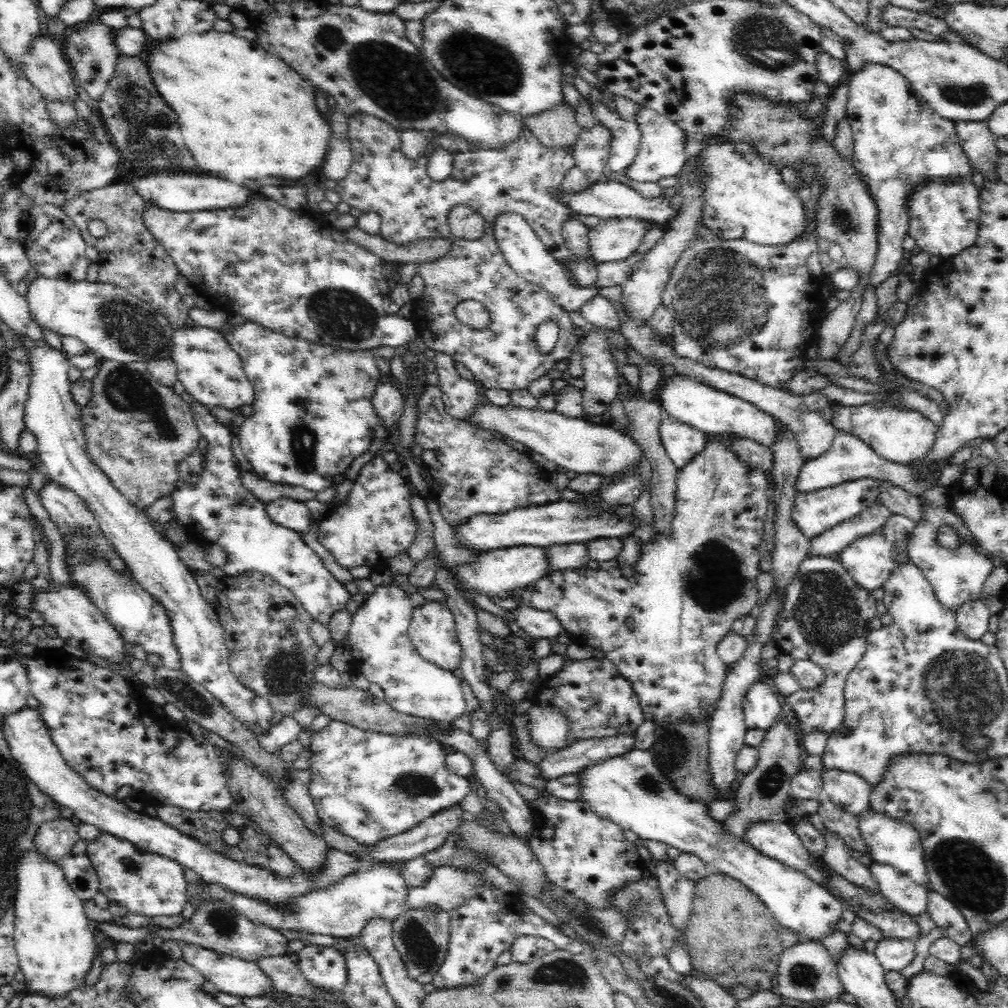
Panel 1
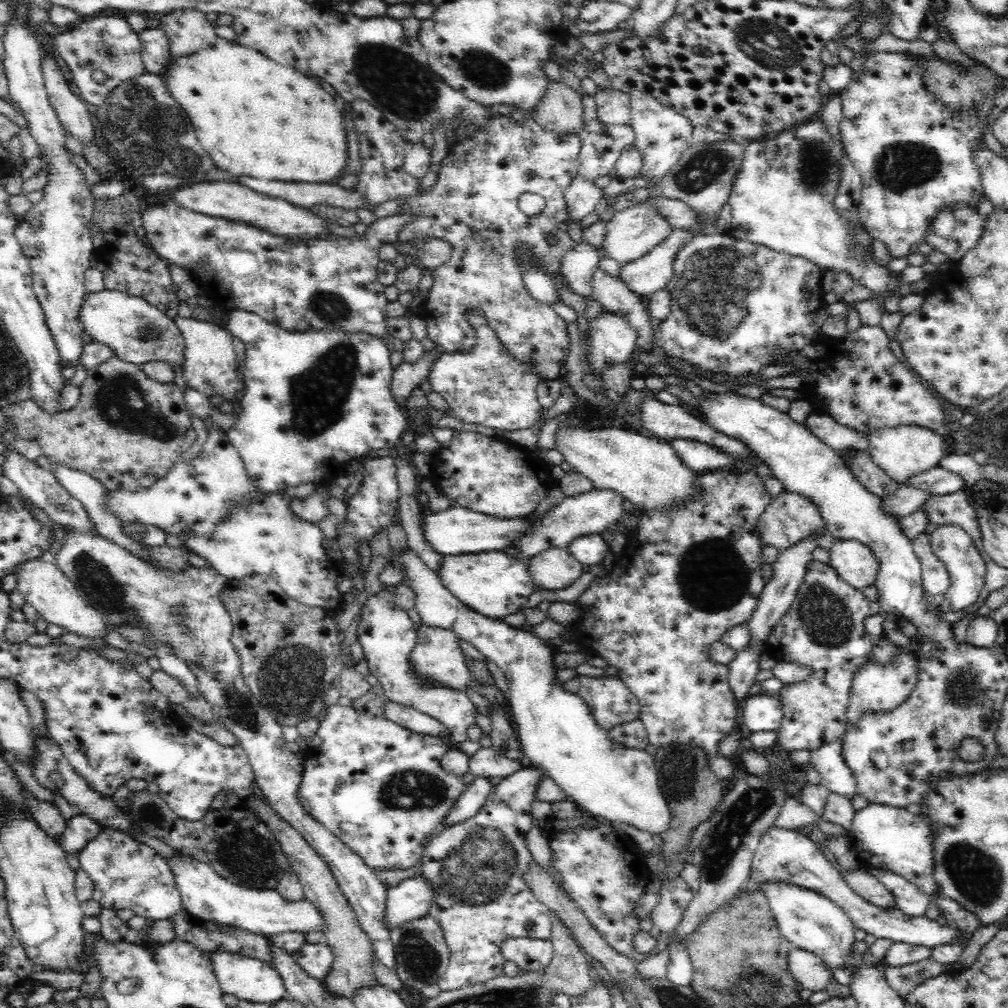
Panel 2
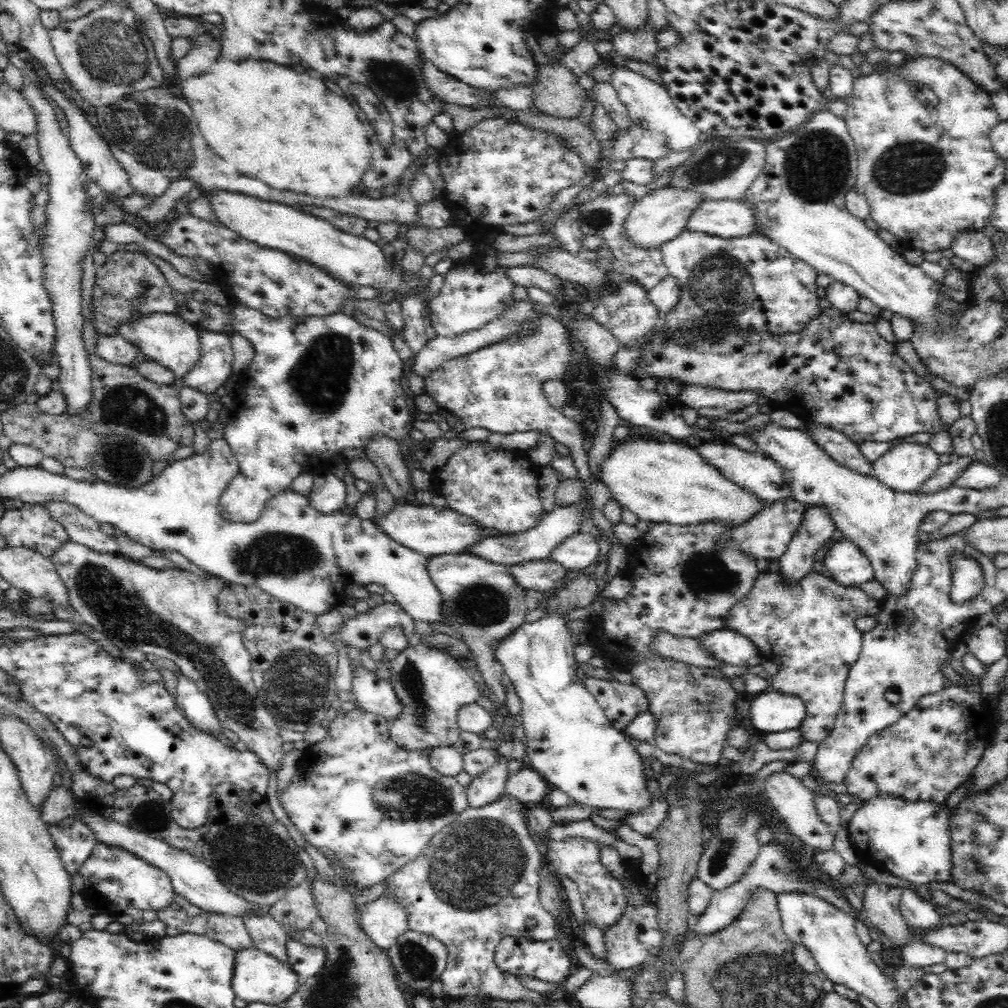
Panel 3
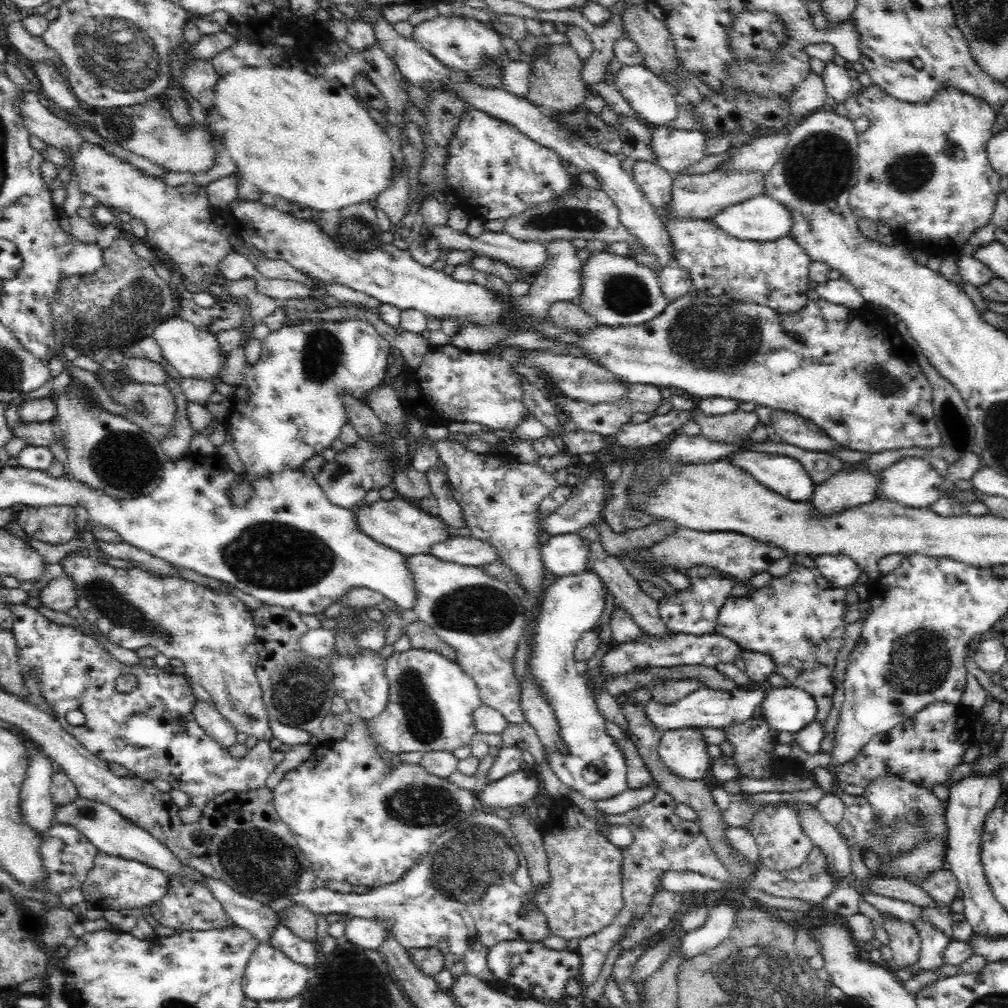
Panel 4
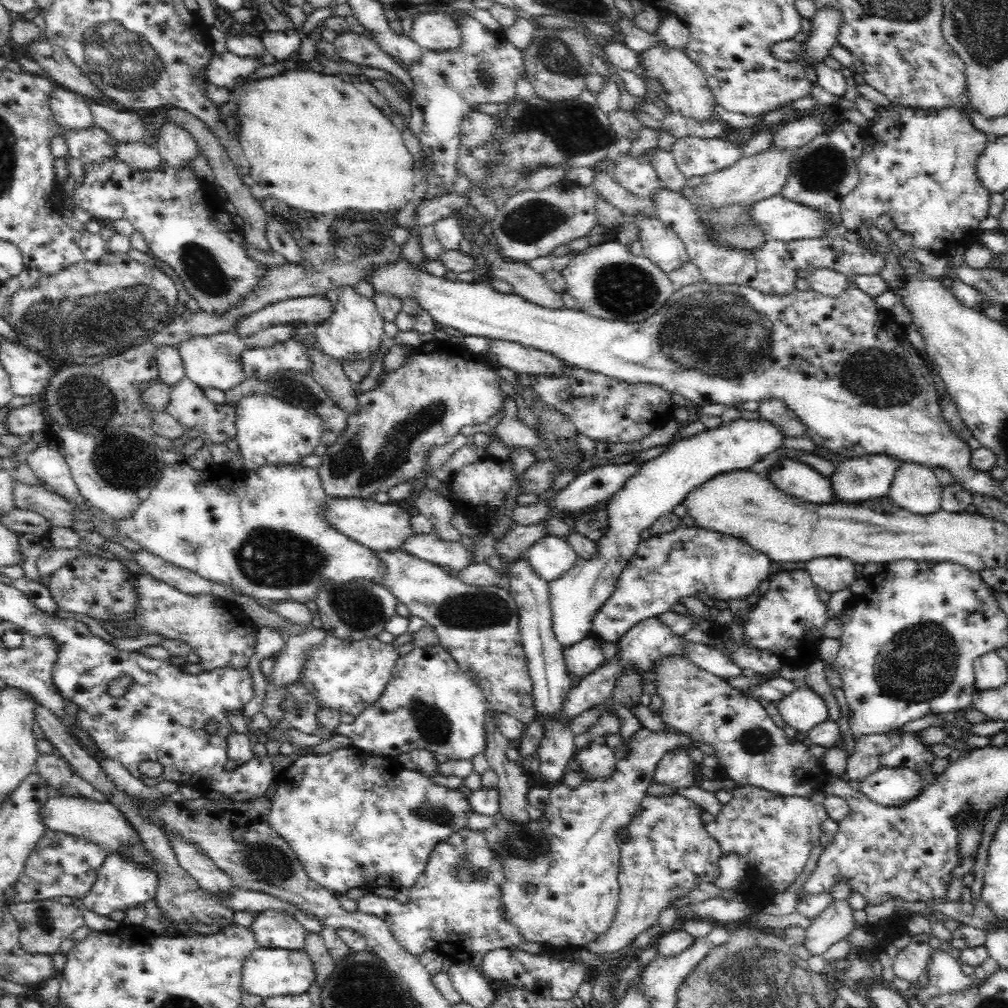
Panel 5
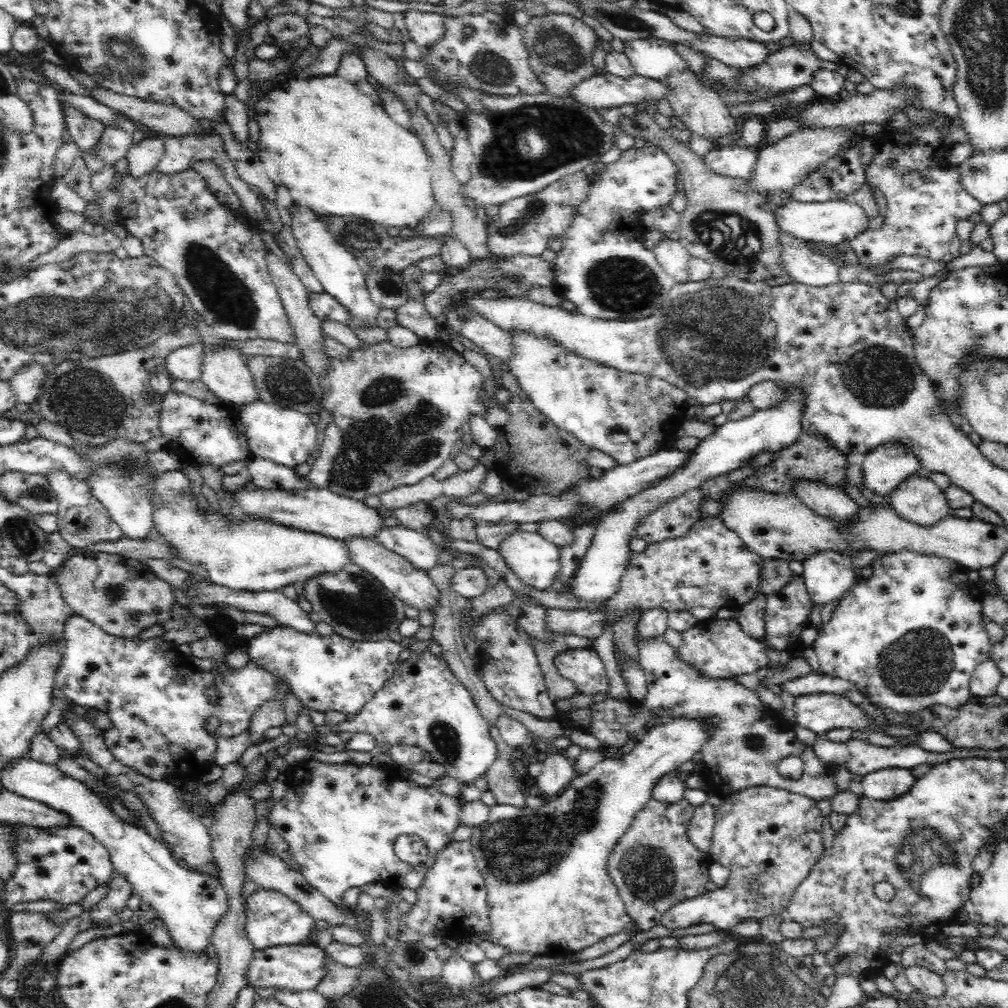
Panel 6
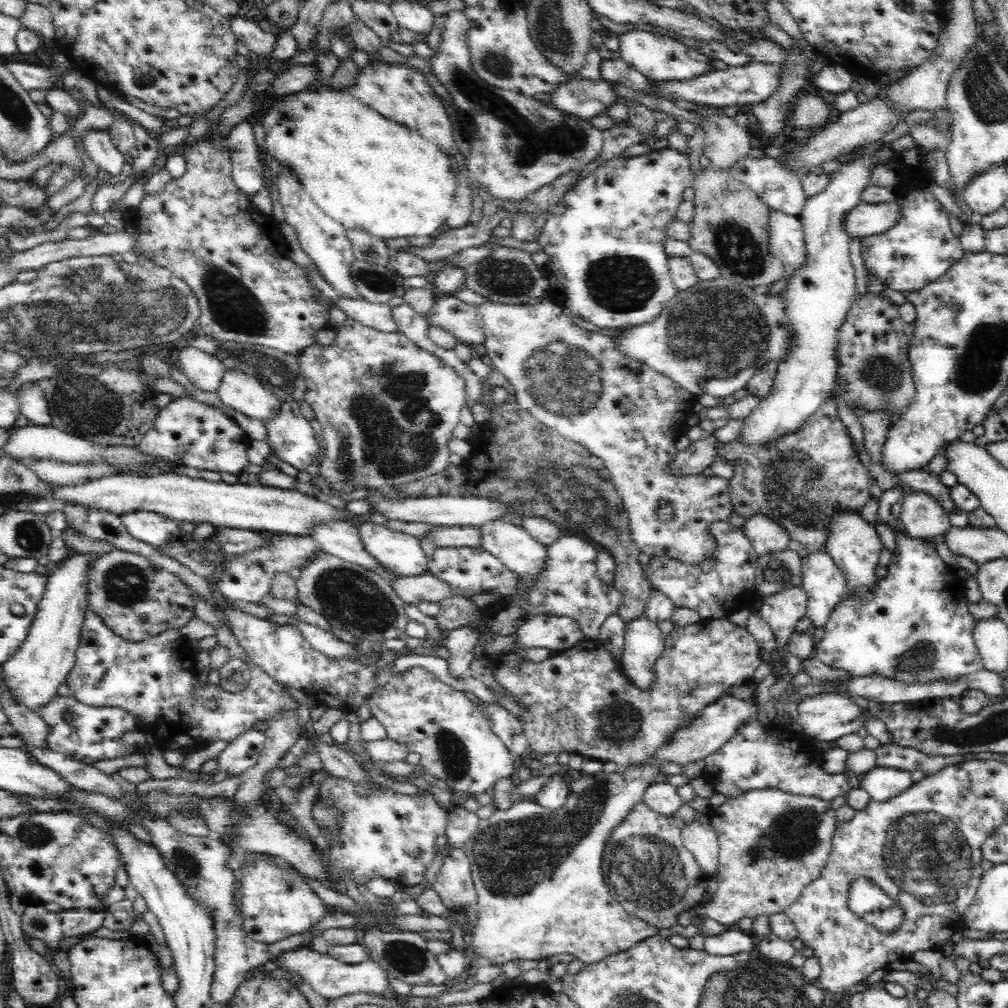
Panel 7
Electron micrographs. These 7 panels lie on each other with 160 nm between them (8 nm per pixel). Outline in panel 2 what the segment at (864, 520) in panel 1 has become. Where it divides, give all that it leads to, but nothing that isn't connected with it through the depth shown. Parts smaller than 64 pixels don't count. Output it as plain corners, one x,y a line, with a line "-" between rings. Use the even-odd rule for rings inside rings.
900,484
896,494
881,498
882,511
892,517
902,518
920,509
926,498
931,495
926,491

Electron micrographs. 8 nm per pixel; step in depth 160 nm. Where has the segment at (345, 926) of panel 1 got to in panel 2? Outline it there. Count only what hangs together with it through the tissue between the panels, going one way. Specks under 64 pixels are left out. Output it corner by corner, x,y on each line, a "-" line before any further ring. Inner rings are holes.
192,857
174,858
168,860
167,864
174,873
183,908
200,920
228,924
263,936
281,932
298,932
304,935
312,931
325,932
322,915
305,897
292,902
284,900
276,888
258,890
234,884
216,874
216,871
205,862
196,859
192,861

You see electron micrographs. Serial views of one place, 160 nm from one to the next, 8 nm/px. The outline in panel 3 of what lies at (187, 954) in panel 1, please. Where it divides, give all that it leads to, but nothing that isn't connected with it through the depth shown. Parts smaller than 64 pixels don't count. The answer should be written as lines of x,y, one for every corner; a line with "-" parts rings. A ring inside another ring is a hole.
256,947
234,952
234,970
232,970
232,990
236,997
248,1003
264,1003
278,1005
282,1001
288,1000
290,995
300,984
299,978
294,970
266,951
258,950

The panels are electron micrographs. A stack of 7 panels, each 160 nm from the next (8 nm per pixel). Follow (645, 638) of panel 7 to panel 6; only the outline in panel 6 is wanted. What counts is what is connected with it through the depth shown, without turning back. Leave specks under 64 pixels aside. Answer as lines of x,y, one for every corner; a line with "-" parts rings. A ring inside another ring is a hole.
665,637
637,639
639,664
644,669
645,680
648,686
648,696
643,705
654,712
659,722
667,723
672,719
694,718
706,725
708,738
702,746
702,764
712,772
708,780
716,788
716,792
722,792
722,796
740,792
753,786
778,787
792,793
801,794
815,801
824,800
837,793
834,785
833,772
820,761
814,752
812,745
794,742
794,733
784,730
780,726
770,726
770,708
762,701
762,693
759,690
750,690
730,679
712,679
701,670
695,670
693,666
683,662
679,658
677,649
672,648

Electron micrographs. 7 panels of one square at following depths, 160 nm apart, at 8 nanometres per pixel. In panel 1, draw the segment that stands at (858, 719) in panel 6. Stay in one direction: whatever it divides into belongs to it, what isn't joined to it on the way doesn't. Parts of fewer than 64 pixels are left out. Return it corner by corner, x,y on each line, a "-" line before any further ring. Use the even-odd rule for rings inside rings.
761,679
755,681
742,701
744,724
748,729
766,731
776,722
780,714
780,700
774,687
764,683

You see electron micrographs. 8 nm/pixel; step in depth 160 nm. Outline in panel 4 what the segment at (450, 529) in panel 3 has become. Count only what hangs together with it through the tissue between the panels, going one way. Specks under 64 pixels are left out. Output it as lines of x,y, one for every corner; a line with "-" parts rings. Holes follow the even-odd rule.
380,499
376,504
362,506
356,512
357,526
363,534
373,538
376,543
398,551
400,555
412,557
415,555
431,555
432,547
446,539
452,538
449,524
446,524
438,515
425,512
404,499

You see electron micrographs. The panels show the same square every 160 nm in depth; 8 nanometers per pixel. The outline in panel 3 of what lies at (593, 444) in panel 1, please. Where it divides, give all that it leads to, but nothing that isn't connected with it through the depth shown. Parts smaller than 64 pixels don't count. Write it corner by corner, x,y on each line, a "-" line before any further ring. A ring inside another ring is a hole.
632,439
616,442
606,454
604,462
600,464
600,472
596,474
598,480
602,481
603,486
608,487
613,498
619,504
636,514
639,520
651,523
669,523
673,527
684,525
698,525
704,522
726,522
730,525
738,526
750,521
765,509
766,502
758,501
754,493
750,493
741,486
726,479
714,465
706,463
698,451
680,443
664,442
653,439

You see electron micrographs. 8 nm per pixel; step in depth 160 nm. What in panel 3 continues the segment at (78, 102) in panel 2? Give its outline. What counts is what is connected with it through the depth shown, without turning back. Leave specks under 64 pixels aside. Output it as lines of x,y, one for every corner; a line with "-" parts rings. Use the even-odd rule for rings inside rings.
52,82
44,85
50,99
52,99
52,101
56,103
56,106
62,109
64,112
66,122
68,123
67,135
69,137
72,151
74,151
74,153
80,159
82,168
86,171
89,180
96,180
101,190
108,192
108,196
116,194
118,198
122,199
130,196
130,194
134,192
134,189
132,189
132,186
128,185
126,171
117,161
117,158
114,158
114,155
112,155
112,152
109,150
109,146
100,137
100,134
97,132
96,128
94,128
90,121
87,120
82,110
75,106
63,92
58,90
56,86
52,84

